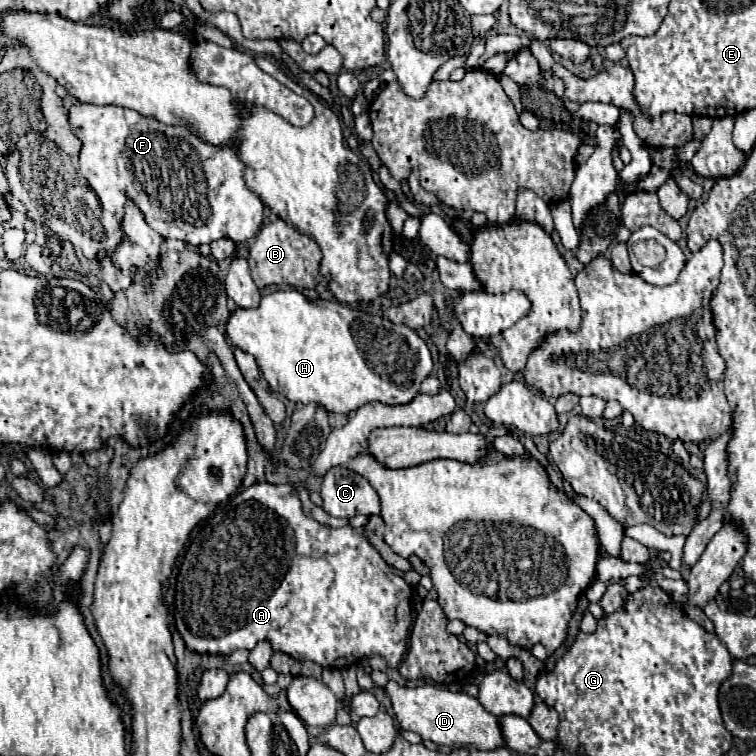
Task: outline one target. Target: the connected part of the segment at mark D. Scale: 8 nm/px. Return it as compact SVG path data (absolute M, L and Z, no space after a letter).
M395 681L385 685L385 695L391 701L393 713L401 729L419 733L423 739L431 739L437 745L465 747L465 749L495 749L503 747L503 737L499 729L499 719L483 709L483 705L469 697L467 693L453 693L449 689L439 689L431 683L405 687Z

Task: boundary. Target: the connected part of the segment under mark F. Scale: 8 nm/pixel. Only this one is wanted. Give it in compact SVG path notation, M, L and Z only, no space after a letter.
M73 105L69 111L69 123L73 133L83 143L79 155L79 171L101 199L103 209L111 211L117 219L123 217L125 201L131 197L137 201L137 205L141 205L147 223L165 239L179 239L197 247L201 243L211 243L227 237L241 245L259 233L265 207L261 199L245 187L241 161L233 149L207 145L185 127L161 125L159 121L141 117L137 111L121 109L117 105Z

